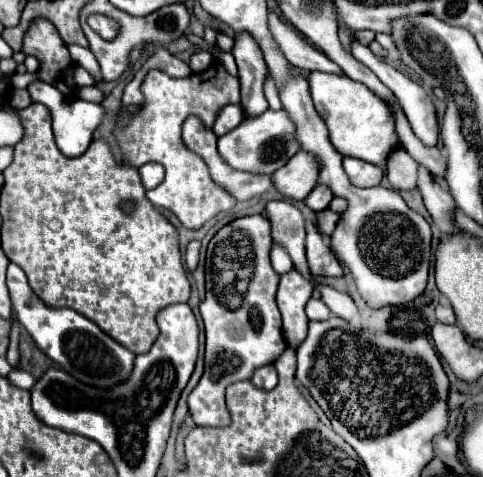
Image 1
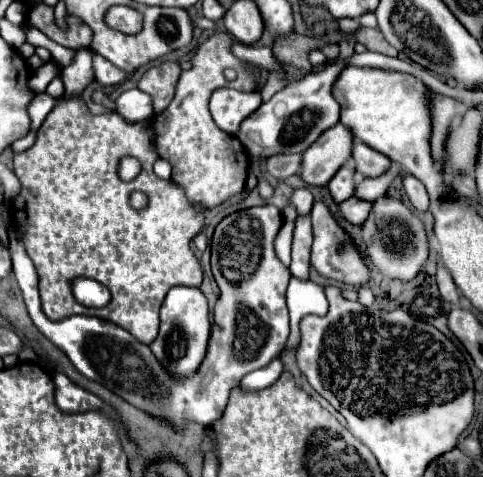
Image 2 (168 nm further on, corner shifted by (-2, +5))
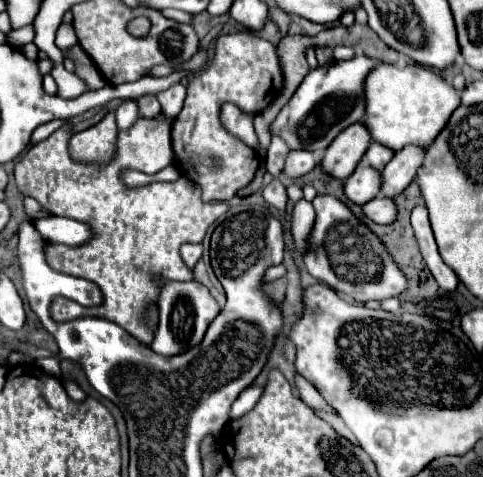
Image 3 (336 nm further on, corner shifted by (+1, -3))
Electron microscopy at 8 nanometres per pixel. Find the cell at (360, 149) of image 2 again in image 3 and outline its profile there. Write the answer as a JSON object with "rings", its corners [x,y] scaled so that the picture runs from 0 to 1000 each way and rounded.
{"rings":[[[770,298],[754,323],[754,335],[774,352],[774,356],[795,356],[795,348],[803,344],[803,335],[812,335],[816,319],[803,319],[803,310]]]}

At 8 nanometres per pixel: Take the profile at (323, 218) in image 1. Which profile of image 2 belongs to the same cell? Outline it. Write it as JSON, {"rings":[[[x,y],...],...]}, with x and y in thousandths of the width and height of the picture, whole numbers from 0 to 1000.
{"rings":[[[735,411],[714,419],[714,423],[706,423],[706,449],[727,470],[752,470],[752,461],[760,461],[764,444],[768,444],[768,423],[735,419]]]}

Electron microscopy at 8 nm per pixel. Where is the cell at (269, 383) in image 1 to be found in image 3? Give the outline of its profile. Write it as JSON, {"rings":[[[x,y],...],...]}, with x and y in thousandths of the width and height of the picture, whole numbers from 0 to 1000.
{"rings":[[[513,809],[509,818],[501,818],[497,830],[493,830],[493,834],[484,839],[484,847],[480,847],[476,876],[497,876],[497,872],[505,872],[509,864],[518,864],[518,860],[530,851],[530,843],[538,839],[542,818],[547,818],[547,809]]]}

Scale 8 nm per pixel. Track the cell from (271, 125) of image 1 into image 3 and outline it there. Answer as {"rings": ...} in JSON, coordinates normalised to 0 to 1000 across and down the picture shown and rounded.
{"rings":[[[696,126],[642,147],[596,218],[559,256],[559,281],[580,285],[600,314],[663,323],[712,268],[741,256],[754,239],[754,159],[774,143],[774,126]]]}

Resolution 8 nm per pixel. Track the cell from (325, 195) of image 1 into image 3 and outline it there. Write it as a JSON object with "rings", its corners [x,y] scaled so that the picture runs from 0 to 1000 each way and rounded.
{"rings":[[[741,348],[712,382],[712,407],[733,428],[758,428],[787,398],[787,361],[766,348]]]}

